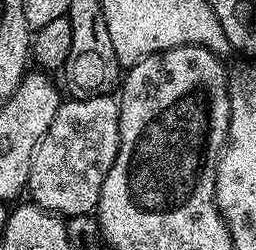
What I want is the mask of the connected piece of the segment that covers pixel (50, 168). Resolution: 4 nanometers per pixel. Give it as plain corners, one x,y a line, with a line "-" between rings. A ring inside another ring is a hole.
115,96
91,97
90,99
64,99
61,100
58,111
54,111
54,119
50,119
50,127
46,127
46,135
38,139
34,147
34,155
30,155
30,171
28,172
28,187
26,190
31,204
40,205
46,211
55,213
65,219
92,213
96,208
98,199
102,195
102,183
106,183
106,175
110,175
110,167
114,167
114,159
118,155
118,143
120,142
120,102

